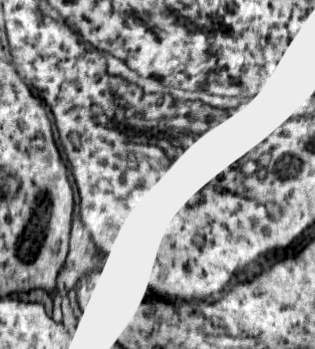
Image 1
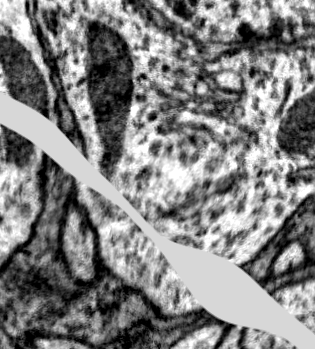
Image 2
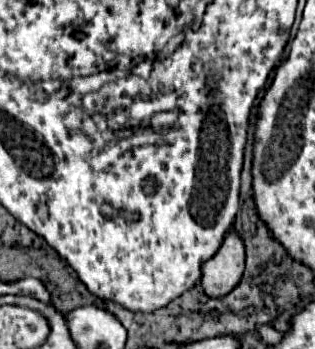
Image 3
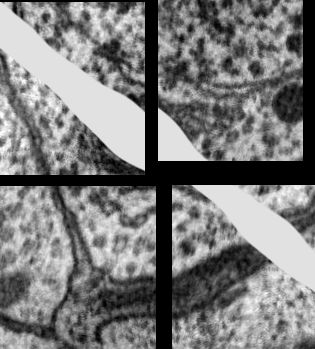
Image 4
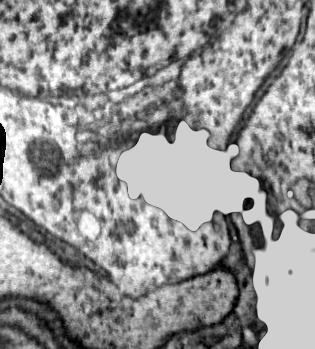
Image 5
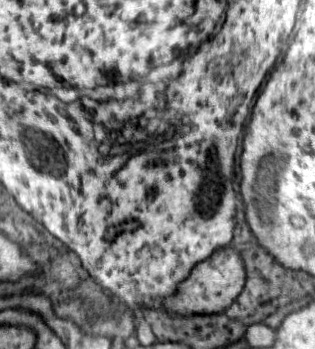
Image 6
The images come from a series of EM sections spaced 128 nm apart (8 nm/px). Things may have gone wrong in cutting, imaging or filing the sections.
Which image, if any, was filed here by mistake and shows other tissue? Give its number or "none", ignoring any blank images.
none

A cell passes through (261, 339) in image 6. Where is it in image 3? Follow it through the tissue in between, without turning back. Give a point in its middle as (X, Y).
(267, 334)

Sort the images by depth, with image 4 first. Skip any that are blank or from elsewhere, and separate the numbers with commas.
4, 1, 5, 6, 3, 2

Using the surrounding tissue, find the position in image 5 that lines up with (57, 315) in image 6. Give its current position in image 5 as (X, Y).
(57, 311)

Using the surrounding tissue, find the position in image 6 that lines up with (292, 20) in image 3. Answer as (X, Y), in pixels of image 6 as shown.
(289, 13)

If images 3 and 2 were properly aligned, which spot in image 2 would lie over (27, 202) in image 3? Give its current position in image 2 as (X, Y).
(309, 176)

